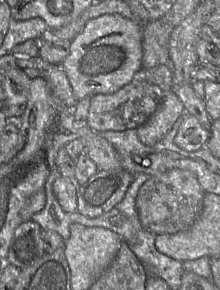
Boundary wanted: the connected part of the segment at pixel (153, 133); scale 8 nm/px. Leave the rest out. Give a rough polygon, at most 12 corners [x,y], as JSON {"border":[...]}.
{"border":[[168,92],[152,116],[137,128],[138,138],[154,145],[184,113]]}

